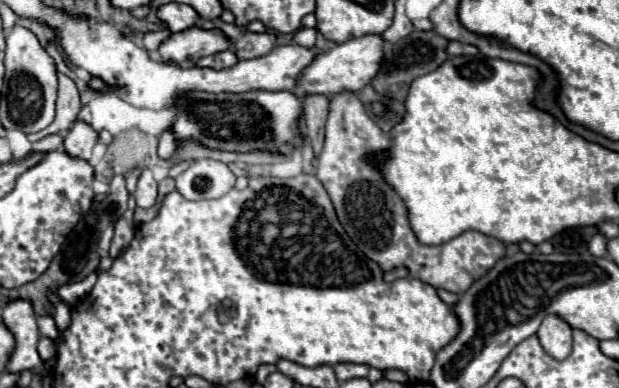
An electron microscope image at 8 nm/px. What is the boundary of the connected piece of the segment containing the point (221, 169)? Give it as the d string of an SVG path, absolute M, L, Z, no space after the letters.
M203 159L191 163L175 183L185 199L215 199L233 189L235 175L225 163Z

